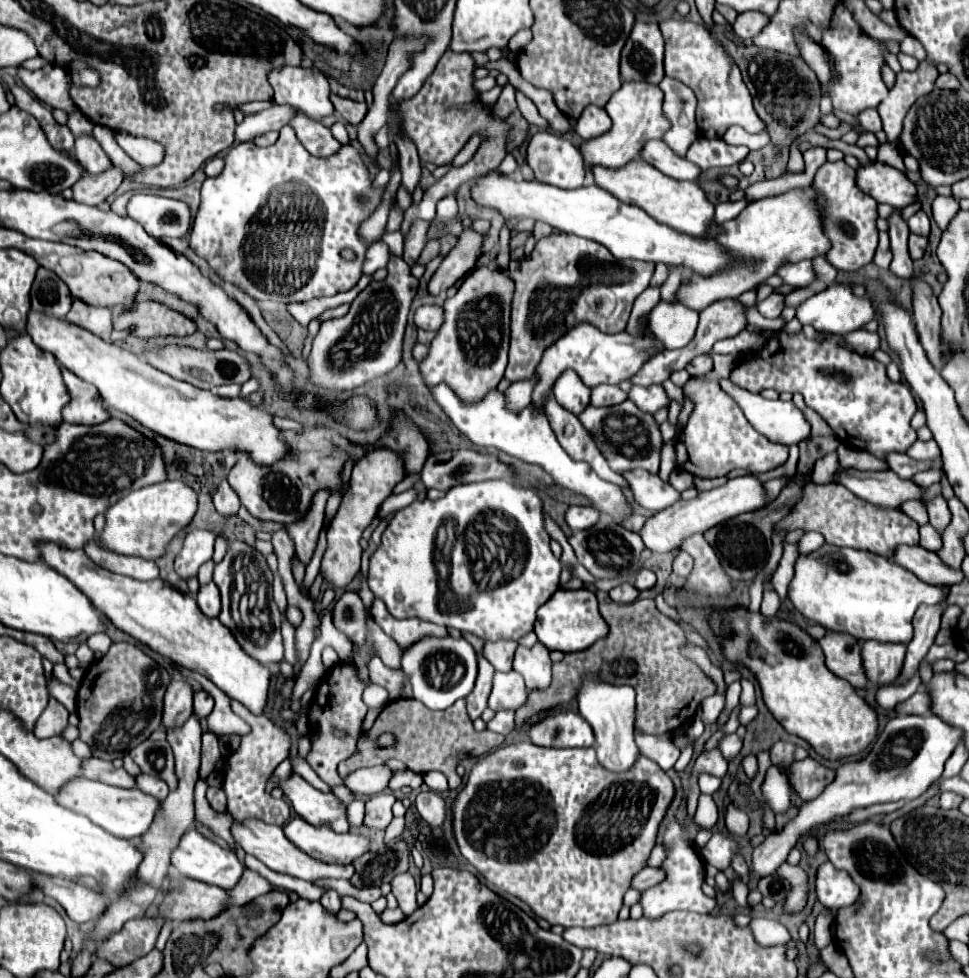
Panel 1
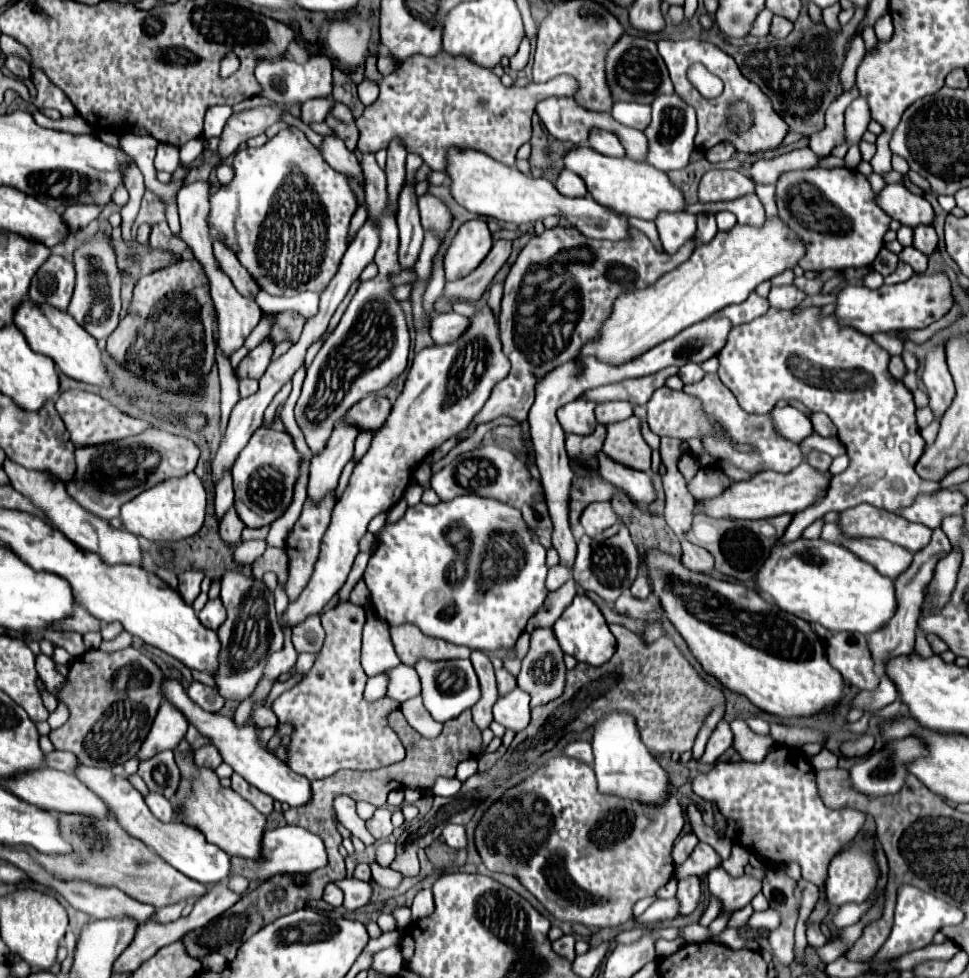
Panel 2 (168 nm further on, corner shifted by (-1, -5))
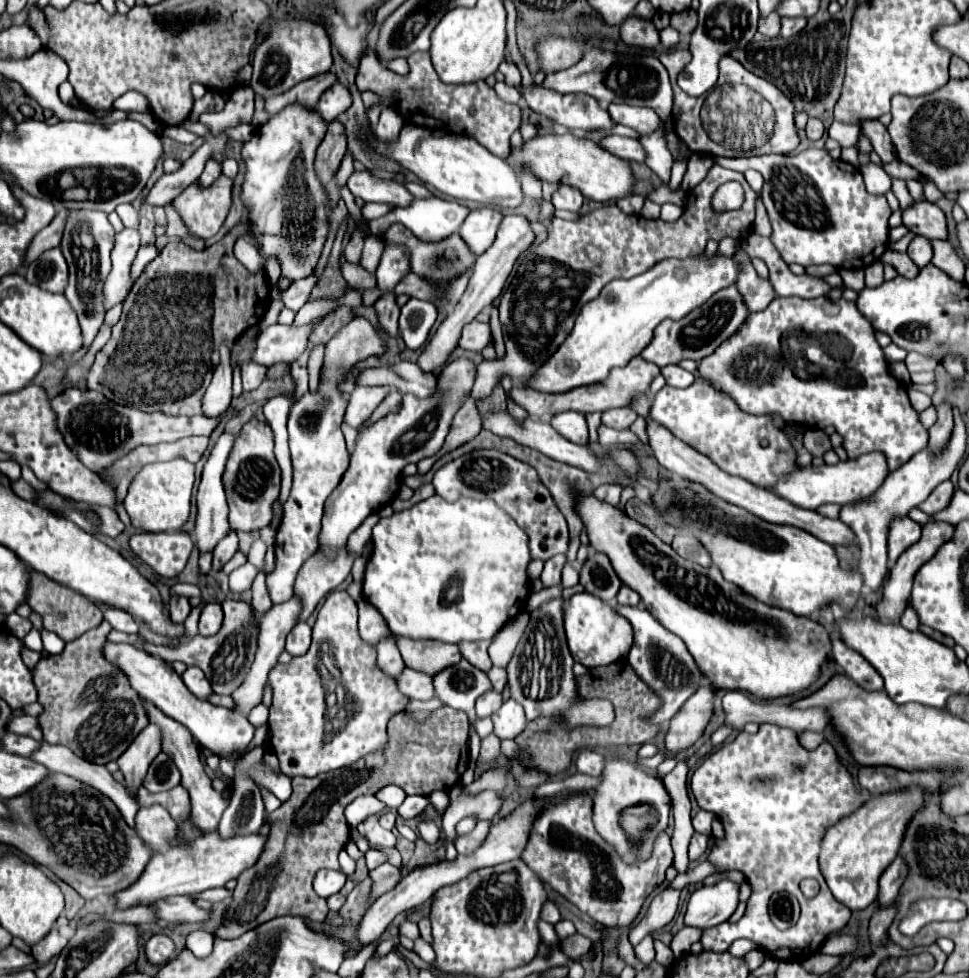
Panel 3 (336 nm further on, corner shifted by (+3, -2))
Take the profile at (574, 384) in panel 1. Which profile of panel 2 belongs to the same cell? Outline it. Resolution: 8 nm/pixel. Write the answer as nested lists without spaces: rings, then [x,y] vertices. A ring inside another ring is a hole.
[[[575,400],[575,402],[569,402],[567,406],[559,408],[557,418],[559,418],[565,434],[579,434],[579,436],[593,434],[595,426],[597,426],[595,406],[597,406],[595,402]]]

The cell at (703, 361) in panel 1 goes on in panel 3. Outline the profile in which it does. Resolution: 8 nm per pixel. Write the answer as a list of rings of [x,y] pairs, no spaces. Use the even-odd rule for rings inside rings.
[[[667,365],[661,369],[661,375],[667,379],[667,385],[671,387],[687,387],[693,383],[693,375],[679,365]]]

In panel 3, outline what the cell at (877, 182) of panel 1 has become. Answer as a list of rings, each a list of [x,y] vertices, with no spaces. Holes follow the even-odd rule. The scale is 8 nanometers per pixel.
[[[917,201],[903,209],[903,225],[915,235],[929,239],[947,239],[947,223],[943,211],[929,201]]]

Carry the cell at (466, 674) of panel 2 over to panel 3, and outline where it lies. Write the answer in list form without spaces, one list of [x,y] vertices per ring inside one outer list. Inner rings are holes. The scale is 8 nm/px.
[[[461,659],[457,665],[445,667],[443,671],[433,675],[433,687],[435,687],[435,697],[451,709],[465,711],[469,718],[469,755],[472,759],[477,759],[480,754],[481,738],[475,731],[475,701],[487,687],[491,685],[489,677],[475,669],[469,661]]]

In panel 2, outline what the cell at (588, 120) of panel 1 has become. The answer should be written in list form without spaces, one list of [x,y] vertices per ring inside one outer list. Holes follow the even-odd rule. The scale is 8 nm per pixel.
[[[591,130],[589,146],[593,150],[597,150],[599,154],[603,154],[603,156],[615,156],[615,158],[627,156],[625,150],[623,150],[623,144],[619,142],[619,138],[615,138],[615,134],[609,134],[605,130]]]

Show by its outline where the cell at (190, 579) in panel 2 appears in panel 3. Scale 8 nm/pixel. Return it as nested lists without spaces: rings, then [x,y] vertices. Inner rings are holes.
[[[171,595],[169,613],[171,613],[171,619],[175,619],[175,623],[183,623],[185,617],[189,615],[189,611],[191,611],[191,605],[189,605],[187,597],[183,597],[183,595]]]

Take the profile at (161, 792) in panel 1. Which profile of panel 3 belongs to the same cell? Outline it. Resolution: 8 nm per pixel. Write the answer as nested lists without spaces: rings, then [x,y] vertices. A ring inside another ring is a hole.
[[[159,803],[141,807],[137,813],[137,819],[135,819],[135,825],[137,825],[137,833],[141,835],[141,839],[155,853],[169,849],[167,843],[163,843],[163,839],[167,839],[167,835],[171,835],[171,831],[175,831],[175,827],[177,827],[177,823],[169,815],[169,811],[165,807],[161,807]]]

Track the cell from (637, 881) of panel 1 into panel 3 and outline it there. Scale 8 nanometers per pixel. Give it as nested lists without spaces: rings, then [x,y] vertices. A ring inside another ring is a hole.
[[[699,811],[695,817],[693,817],[693,829],[697,833],[703,833],[703,835],[709,835],[711,833],[711,823],[713,823],[715,815],[709,813],[709,811]]]

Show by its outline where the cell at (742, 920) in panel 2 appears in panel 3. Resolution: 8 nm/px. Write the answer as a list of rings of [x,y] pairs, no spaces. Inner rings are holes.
[[[684,927],[678,933],[676,933],[672,939],[672,946],[678,952],[686,953],[673,953],[675,959],[680,959],[687,952],[690,951],[690,947],[693,943],[700,941],[703,930],[693,927]]]

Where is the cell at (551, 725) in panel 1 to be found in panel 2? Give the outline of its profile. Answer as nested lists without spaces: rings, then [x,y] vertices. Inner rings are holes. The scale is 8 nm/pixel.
[[[571,742],[565,748],[565,754],[575,758],[575,760],[579,760],[579,762],[587,762],[587,764],[593,762],[593,752],[591,752],[591,744],[589,742]]]

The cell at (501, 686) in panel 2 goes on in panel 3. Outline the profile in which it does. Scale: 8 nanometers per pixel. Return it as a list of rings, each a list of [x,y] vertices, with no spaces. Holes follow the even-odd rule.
[[[493,687],[487,691],[487,693],[483,693],[479,699],[477,699],[477,715],[493,715],[499,707],[501,707],[501,703],[503,703],[503,697],[501,697],[501,693],[499,691],[495,691]]]

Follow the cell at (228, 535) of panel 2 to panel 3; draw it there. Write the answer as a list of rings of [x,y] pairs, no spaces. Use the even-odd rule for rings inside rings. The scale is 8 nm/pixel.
[[[231,531],[229,535],[225,535],[225,537],[217,543],[217,547],[215,547],[215,551],[213,551],[213,571],[221,569],[221,567],[235,555],[237,547],[239,547],[237,533]]]

